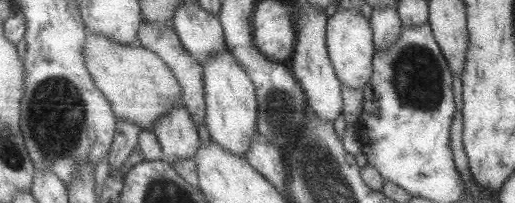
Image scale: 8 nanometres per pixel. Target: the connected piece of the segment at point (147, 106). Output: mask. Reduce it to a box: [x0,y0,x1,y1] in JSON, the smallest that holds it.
[85,31,186,131]

